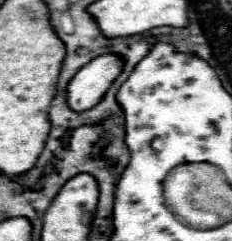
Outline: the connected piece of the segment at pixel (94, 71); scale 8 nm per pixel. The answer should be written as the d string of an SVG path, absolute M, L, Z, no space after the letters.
M103 54L87 62L67 84L67 106L75 112L89 110L103 98L107 86L119 76L123 60L117 54Z

